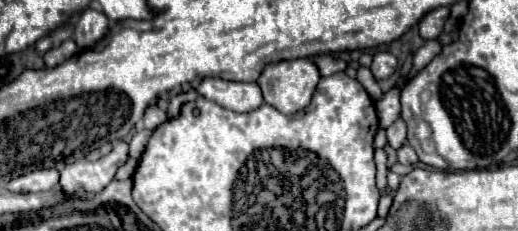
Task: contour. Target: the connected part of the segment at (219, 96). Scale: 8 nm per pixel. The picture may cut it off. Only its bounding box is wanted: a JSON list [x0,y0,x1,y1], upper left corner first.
[197,78,263,112]

